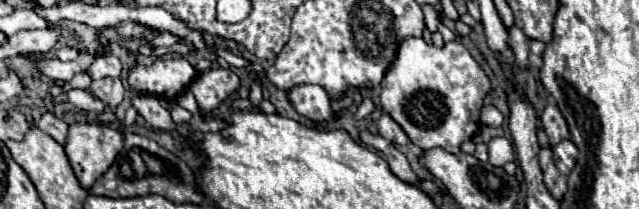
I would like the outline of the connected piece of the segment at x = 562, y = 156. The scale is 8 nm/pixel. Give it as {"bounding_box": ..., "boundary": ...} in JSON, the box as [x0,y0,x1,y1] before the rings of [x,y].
{"bounding_box":[554,141,578,175],"boundary":[[[562,141],[558,143],[554,149],[554,161],[556,161],[556,167],[562,175],[568,175],[576,163],[576,155],[578,155],[578,149],[572,141]]]}

